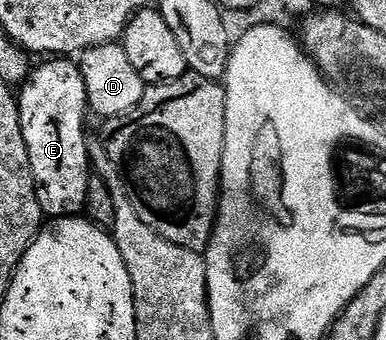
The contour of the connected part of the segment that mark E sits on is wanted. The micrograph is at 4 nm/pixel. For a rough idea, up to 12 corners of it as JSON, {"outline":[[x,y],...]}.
{"outline":[[51,57],[18,92],[37,201],[79,217],[93,177],[78,62]]}

